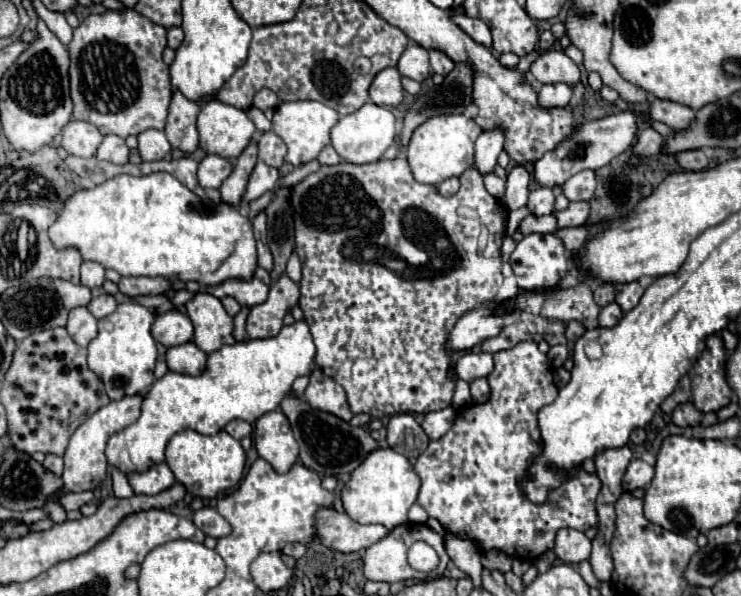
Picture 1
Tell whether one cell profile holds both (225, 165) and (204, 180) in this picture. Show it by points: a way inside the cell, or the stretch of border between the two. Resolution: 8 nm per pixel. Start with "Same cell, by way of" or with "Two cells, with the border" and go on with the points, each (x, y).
Same cell, by way of (222, 174)

